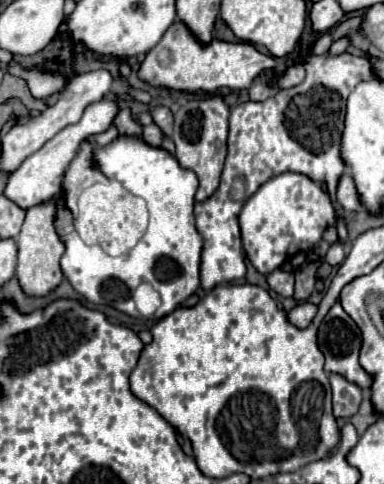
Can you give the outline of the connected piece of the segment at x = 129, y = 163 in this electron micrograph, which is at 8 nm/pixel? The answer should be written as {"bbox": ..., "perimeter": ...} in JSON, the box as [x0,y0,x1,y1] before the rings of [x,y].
{"bbox":[54,135,202,319],"perimeter":[[[120,135],[116,137],[112,143],[100,147],[100,145],[92,145],[92,163],[108,177],[108,179],[116,179],[120,181],[128,191],[132,191],[134,195],[140,195],[142,199],[146,199],[148,203],[148,211],[150,211],[150,225],[148,225],[148,231],[146,235],[138,241],[138,245],[128,251],[126,255],[120,255],[120,257],[110,257],[110,255],[104,255],[104,251],[100,247],[92,247],[92,245],[86,245],[78,233],[74,231],[74,225],[64,221],[64,215],[70,215],[70,211],[66,207],[60,207],[58,209],[58,215],[54,219],[54,225],[56,225],[56,233],[60,237],[60,241],[64,243],[64,255],[60,259],[60,267],[62,267],[62,273],[64,277],[70,281],[70,285],[74,287],[76,293],[80,293],[86,301],[90,303],[96,303],[96,305],[110,305],[130,317],[138,317],[138,311],[134,307],[134,301],[132,301],[132,293],[134,289],[140,285],[140,283],[150,283],[162,297],[162,305],[160,309],[154,313],[154,319],[160,319],[168,313],[172,313],[176,307],[180,307],[200,285],[200,251],[202,251],[202,237],[194,225],[194,215],[192,215],[192,209],[194,209],[194,193],[198,189],[198,177],[190,171],[190,169],[184,169],[180,167],[180,163],[176,161],[176,157],[162,149],[162,147],[152,147],[148,145],[144,139],[140,137],[128,137],[128,135]]]}

